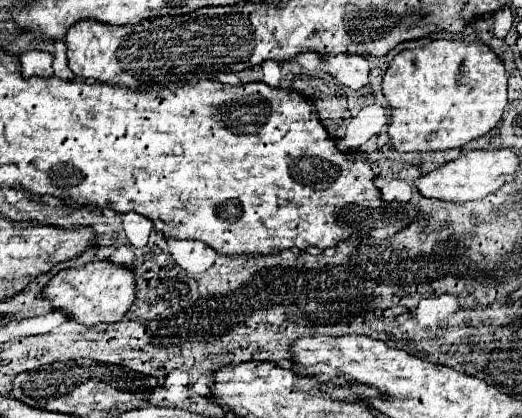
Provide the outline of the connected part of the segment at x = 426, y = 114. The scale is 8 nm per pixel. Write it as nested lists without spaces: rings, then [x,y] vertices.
[[[434,40],[434,42],[428,42],[426,46],[422,48],[414,48],[414,50],[406,50],[406,52],[400,52],[392,64],[388,66],[386,74],[384,74],[384,84],[382,84],[382,92],[388,100],[388,106],[392,108],[390,110],[390,126],[388,126],[388,136],[390,136],[390,142],[392,146],[398,150],[398,152],[442,152],[442,150],[450,150],[450,148],[462,148],[466,142],[470,140],[476,140],[484,134],[488,134],[496,124],[498,120],[502,118],[502,112],[504,112],[504,106],[506,106],[506,72],[504,72],[504,64],[500,62],[500,58],[482,42],[444,42],[444,40]]]

